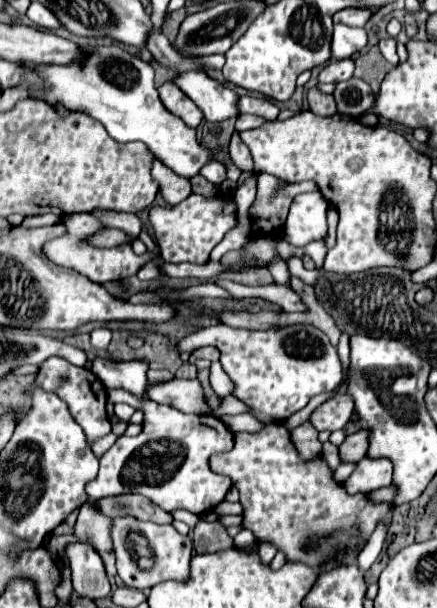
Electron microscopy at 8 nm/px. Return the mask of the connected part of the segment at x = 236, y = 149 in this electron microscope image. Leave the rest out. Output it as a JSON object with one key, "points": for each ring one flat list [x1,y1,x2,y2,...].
{"points":[[238,133,232,135,232,139,230,139,230,147,228,147,228,153,230,153,230,157,234,157,232,161,234,161,242,171,252,171,252,169,254,169,252,159,248,159,248,157,250,157,248,147,242,143,242,139,238,137]]}

